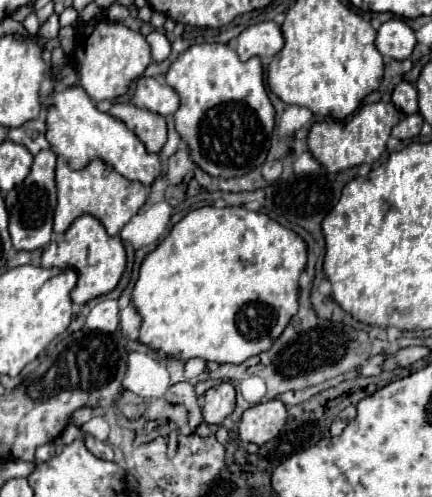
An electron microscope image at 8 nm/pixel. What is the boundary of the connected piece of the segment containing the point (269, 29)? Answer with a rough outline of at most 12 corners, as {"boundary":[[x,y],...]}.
{"boundary":[[274,21],[248,27],[238,37],[238,55],[274,57],[284,35]]}

